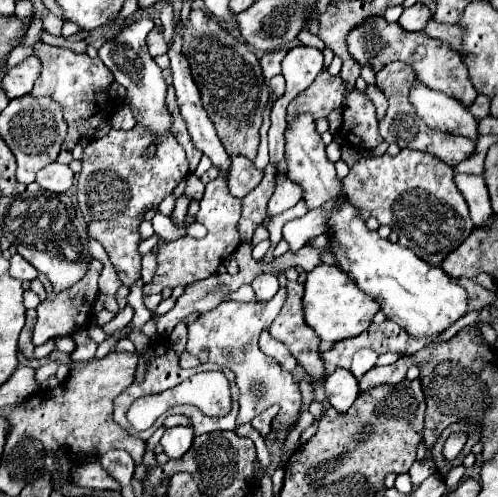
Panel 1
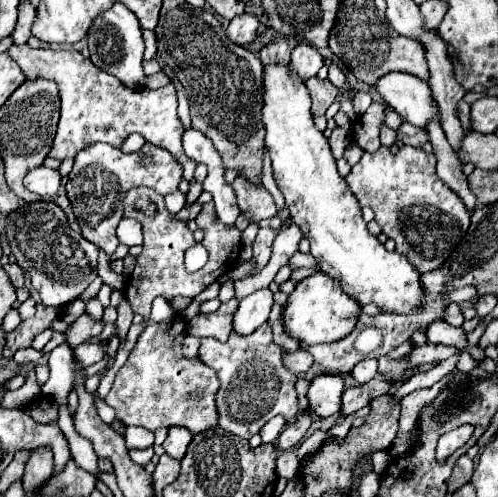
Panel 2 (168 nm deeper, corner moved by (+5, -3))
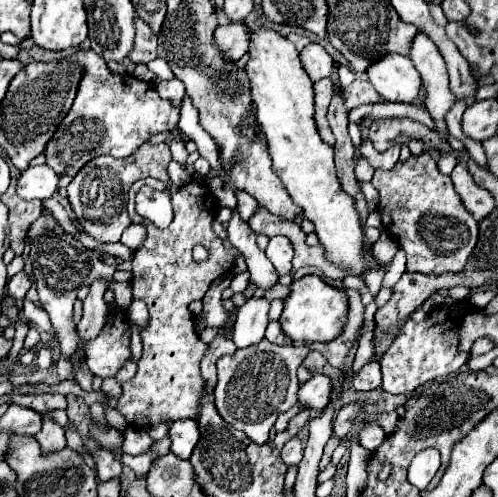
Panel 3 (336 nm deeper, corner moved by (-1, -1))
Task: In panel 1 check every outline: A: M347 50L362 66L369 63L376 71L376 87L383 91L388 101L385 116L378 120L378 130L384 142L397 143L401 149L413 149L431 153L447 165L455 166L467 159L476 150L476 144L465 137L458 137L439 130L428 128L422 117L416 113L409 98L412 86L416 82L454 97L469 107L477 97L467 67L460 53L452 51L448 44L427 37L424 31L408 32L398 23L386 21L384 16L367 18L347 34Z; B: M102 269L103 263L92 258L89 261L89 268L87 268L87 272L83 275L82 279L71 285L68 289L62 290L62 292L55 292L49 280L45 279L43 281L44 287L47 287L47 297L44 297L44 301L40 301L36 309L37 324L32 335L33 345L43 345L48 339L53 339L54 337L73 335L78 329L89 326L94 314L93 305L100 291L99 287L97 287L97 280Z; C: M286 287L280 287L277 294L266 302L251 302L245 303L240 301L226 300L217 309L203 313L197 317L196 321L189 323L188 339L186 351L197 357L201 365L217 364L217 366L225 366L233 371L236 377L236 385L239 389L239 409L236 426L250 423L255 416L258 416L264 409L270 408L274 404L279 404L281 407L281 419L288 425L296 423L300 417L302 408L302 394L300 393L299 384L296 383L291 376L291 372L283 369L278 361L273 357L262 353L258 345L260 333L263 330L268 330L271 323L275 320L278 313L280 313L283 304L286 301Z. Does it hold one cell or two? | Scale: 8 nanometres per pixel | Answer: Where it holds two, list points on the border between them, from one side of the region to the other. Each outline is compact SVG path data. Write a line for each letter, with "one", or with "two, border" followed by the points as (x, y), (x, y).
A: two, border (376, 72), (392, 60), (401, 60), (412, 69), (418, 81)
B: one
C: one

